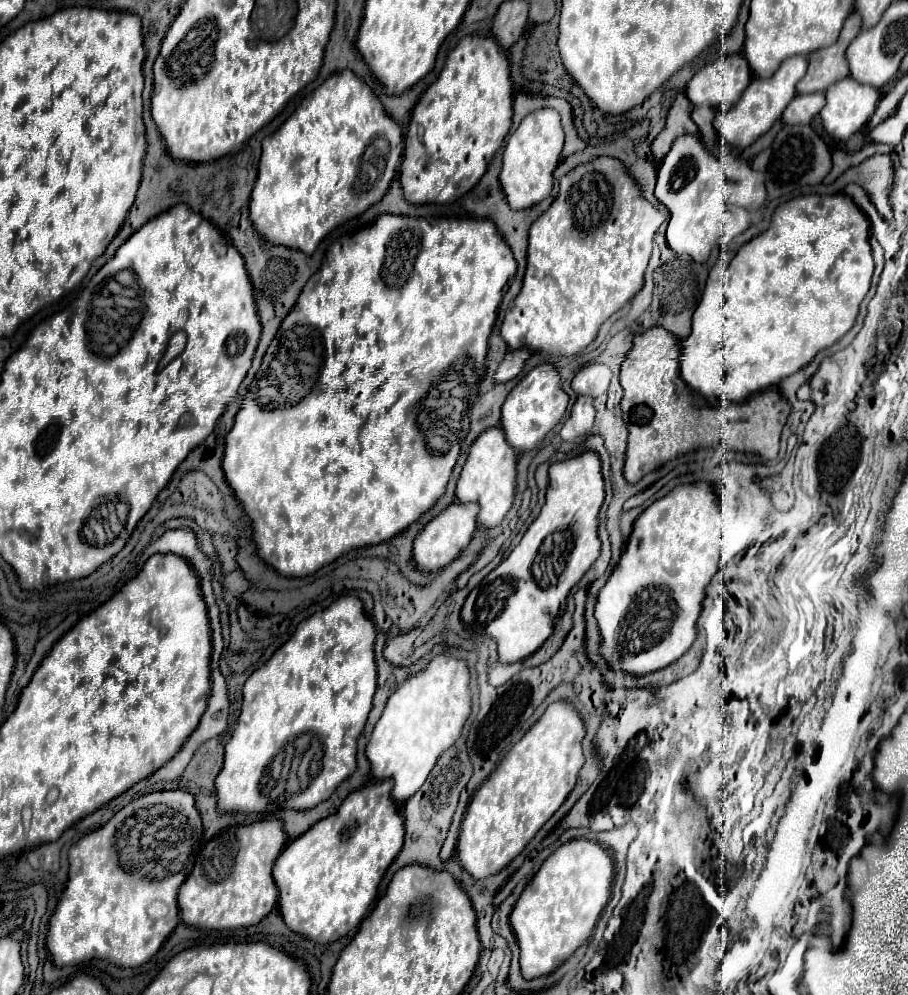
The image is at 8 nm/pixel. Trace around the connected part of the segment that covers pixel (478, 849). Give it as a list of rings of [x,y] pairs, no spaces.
[[[561,699],[551,703],[523,739],[511,747],[499,767],[473,795],[461,823],[457,857],[467,873],[475,879],[499,873],[563,805],[583,767],[583,737],[585,725],[581,715],[567,699]]]

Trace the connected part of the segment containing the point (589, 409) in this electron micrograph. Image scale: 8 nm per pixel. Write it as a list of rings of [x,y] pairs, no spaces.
[[[579,397],[571,409],[569,419],[561,427],[561,433],[559,433],[561,439],[573,441],[573,439],[585,435],[593,427],[593,419],[595,419],[593,399],[591,397]]]

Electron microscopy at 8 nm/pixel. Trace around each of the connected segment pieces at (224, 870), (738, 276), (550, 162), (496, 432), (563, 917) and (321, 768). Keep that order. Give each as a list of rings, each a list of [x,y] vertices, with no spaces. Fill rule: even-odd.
[[[255,821],[249,825],[229,827],[215,835],[197,855],[195,867],[191,875],[179,889],[179,911],[185,925],[197,929],[237,929],[237,927],[251,927],[257,925],[277,903],[277,885],[273,881],[273,865],[279,853],[287,845],[287,835],[283,829],[283,821]]]
[[[837,193],[825,199],[801,195],[779,205],[769,229],[737,251],[727,267],[727,277],[715,283],[707,281],[701,303],[693,313],[691,335],[681,343],[681,377],[699,395],[715,395],[731,402],[777,385],[853,327],[859,303],[869,291],[871,275],[869,223],[849,195]]]
[[[539,109],[521,121],[521,125],[509,135],[505,143],[503,169],[499,175],[501,187],[511,207],[527,209],[551,195],[551,187],[553,187],[551,175],[559,165],[561,149],[563,149],[563,129],[557,111]]]
[[[491,427],[483,431],[483,435],[479,435],[479,439],[475,439],[475,443],[469,449],[461,477],[457,481],[457,499],[461,503],[477,503],[481,507],[477,521],[483,527],[497,527],[513,505],[515,479],[517,479],[517,469],[515,469],[517,455],[519,453],[507,443],[501,427]]]
[[[571,839],[545,859],[511,913],[511,927],[521,949],[521,973],[525,979],[553,973],[587,943],[601,911],[609,903],[613,875],[615,865],[611,853],[589,839]]]
[[[341,597],[325,611],[319,611],[299,623],[293,637],[285,645],[281,645],[273,653],[273,657],[245,681],[239,723],[229,743],[225,745],[225,765],[215,779],[219,811],[259,813],[265,809],[271,811],[271,803],[275,803],[275,811],[311,809],[321,801],[327,801],[337,785],[355,771],[357,739],[363,733],[377,689],[377,663],[373,641],[373,623],[371,619],[367,619],[363,603],[357,597]]]

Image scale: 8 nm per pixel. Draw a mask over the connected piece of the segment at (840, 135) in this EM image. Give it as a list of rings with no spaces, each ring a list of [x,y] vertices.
[[[845,77],[835,81],[827,91],[827,105],[821,109],[823,127],[829,137],[847,141],[857,133],[873,115],[879,103],[879,91],[855,83],[855,79]]]

